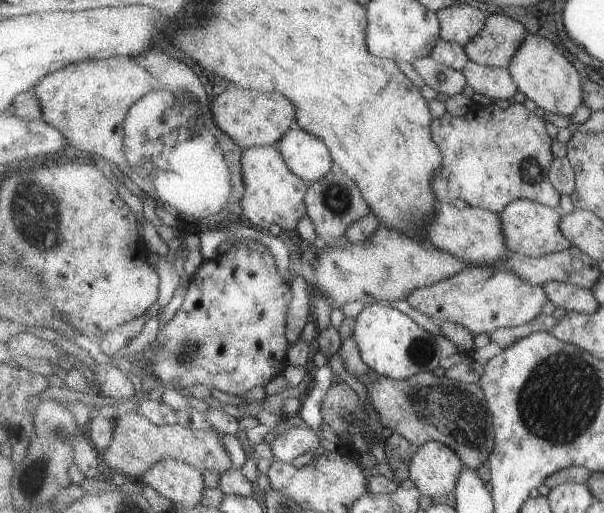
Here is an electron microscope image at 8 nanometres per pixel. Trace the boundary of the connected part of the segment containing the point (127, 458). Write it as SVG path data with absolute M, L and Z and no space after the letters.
M121 413L116 419L113 441L101 453L104 463L125 475L129 480L138 482L157 462L165 458L178 459L197 466L203 473L205 470L214 472L232 469L232 457L222 442L220 433L213 430L193 430L191 427L176 425L155 425L145 415Z

